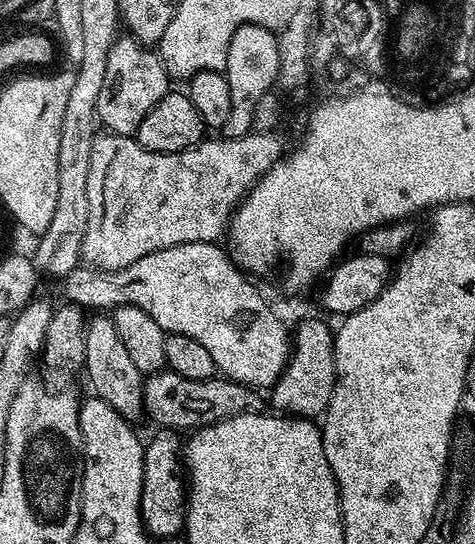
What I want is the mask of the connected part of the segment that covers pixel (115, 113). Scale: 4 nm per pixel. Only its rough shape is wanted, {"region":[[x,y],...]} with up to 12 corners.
{"region":[[130,34],[109,50],[98,123],[134,136],[165,98],[158,51]]}

